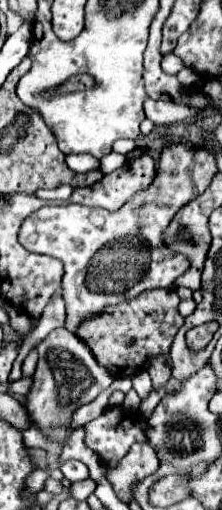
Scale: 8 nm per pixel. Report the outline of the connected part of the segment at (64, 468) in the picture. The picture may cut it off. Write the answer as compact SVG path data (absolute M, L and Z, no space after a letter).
M66 459L66 461L58 461L60 463L60 471L64 473L66 479L70 481L80 481L88 477L88 467L76 459Z

